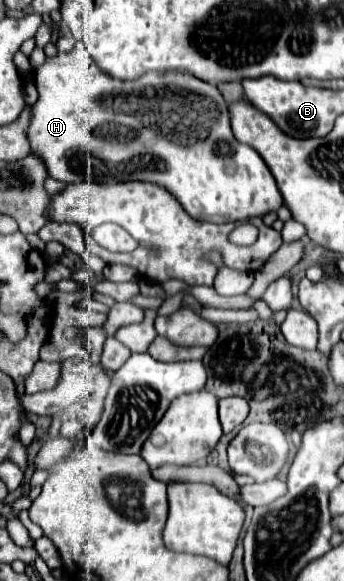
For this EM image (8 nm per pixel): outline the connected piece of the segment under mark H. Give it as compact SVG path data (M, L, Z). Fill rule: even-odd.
M77 42L71 52L57 52L57 56L47 58L35 70L35 82L37 82L37 90L39 90L39 100L31 108L31 120L29 120L29 126L27 126L27 140L31 144L31 152L37 152L37 156L41 156L41 160L45 160L45 168L47 168L51 178L61 180L65 184L75 184L75 182L85 182L85 180L93 180L93 182L99 182L99 184L113 184L113 182L127 182L127 180L155 182L159 186L165 186L173 196L177 196L177 200L183 204L183 208L193 218L207 220L207 222L217 222L217 224L239 222L239 220L247 220L247 218L253 218L253 216L265 216L269 212L277 212L283 206L283 196L281 196L279 188L275 186L275 178L269 172L263 158L251 146L239 144L235 140L235 136L231 132L231 126L229 126L229 110L227 110L227 104L225 104L221 92L213 84L199 80L191 72L181 72L181 70L147 72L145 76L137 78L137 84L135 84L135 80L133 82L113 80L113 76L105 76L105 72L101 72L97 68L97 64L93 64L89 52L85 50L85 44Z

